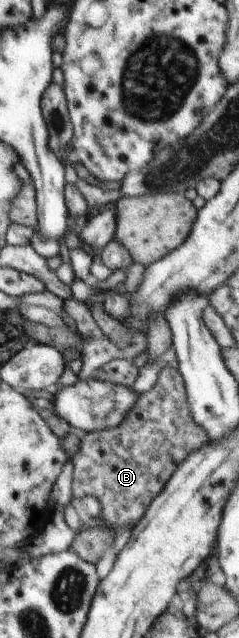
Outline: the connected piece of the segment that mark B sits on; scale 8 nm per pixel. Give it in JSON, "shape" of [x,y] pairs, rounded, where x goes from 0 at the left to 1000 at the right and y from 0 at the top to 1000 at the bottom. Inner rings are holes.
{"shape":[[[732,569],[695,572],[665,582],[649,605],[582,619],[548,647],[469,672],[356,677],[339,685],[331,708],[305,723],[305,779],[335,782],[356,776],[406,779],[427,792],[431,820],[452,826],[540,826],[552,829],[607,806],[644,781],[682,768],[736,734],[791,715],[795,708],[841,702],[879,691],[870,679],[795,650],[782,613],[762,586]]]}

